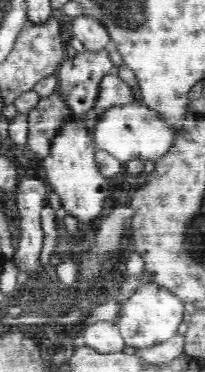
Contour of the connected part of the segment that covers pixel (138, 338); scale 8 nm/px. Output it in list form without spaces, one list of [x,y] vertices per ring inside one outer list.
[[[151,282],[144,283],[136,289],[119,307],[117,327],[123,340],[135,348],[147,348],[164,343],[178,335],[178,327],[186,321],[188,315],[184,311],[184,302],[170,289]]]

